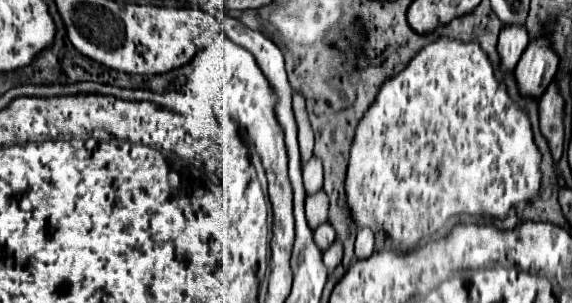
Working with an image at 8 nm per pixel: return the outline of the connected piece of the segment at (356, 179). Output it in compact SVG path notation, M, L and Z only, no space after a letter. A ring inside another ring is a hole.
M438 37L434 43L428 43L426 47L422 47L410 59L410 63L404 67L404 71L400 71L398 75L388 77L380 85L374 103L366 109L364 117L360 119L360 123L356 127L352 147L350 147L350 161L348 161L346 183L344 183L346 213L358 227L368 227L376 235L384 233L386 243L394 245L394 249L398 249L398 251L408 251L408 249L416 247L422 239L438 233L450 221L450 217L454 217L454 215L466 213L466 215L472 215L472 217L506 219L510 215L512 207L516 207L516 211L522 213L540 193L540 187L542 187L540 159L542 157L540 157L540 151L538 151L538 147L534 143L534 137L532 137L528 113L512 101L512 97L508 95L506 83L496 79L494 65L488 59L488 53L480 47L480 43L478 41L462 41L462 39L454 39L454 37Z

